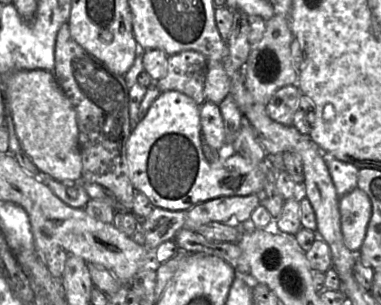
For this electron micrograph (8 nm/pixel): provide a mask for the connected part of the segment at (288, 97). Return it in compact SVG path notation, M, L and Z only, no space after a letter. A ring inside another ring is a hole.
M297 83L279 89L266 105L268 116L279 124L292 126L301 94Z

